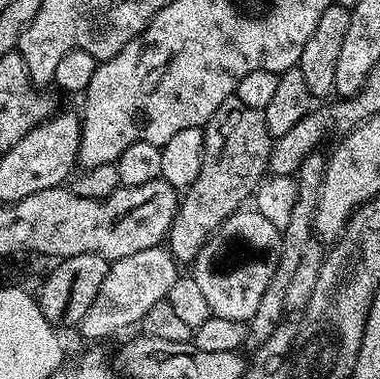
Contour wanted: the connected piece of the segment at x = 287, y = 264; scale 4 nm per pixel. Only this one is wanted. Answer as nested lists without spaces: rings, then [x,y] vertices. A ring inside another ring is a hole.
[[[313,153],[308,155],[306,161],[302,161],[302,165],[296,170],[294,178],[298,185],[298,201],[294,201],[290,222],[282,228],[282,249],[278,257],[278,269],[274,269],[274,277],[270,277],[270,285],[266,285],[266,293],[262,293],[262,301],[258,301],[258,309],[254,312],[254,317],[248,319],[247,346],[249,348],[255,349],[261,347],[266,341],[270,341],[270,337],[280,327],[280,324],[285,322],[286,288],[290,286],[290,280],[302,258],[302,249],[306,249],[306,241],[314,237],[312,222],[318,193],[324,180],[325,162],[323,154],[320,156],[320,153]]]

